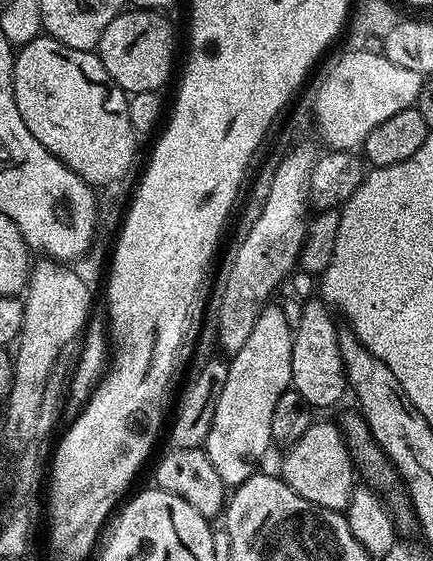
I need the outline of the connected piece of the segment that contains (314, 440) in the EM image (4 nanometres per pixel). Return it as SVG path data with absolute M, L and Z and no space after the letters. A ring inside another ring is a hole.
M320 420L310 424L303 435L286 447L289 449L281 460L279 475L287 486L291 486L291 490L295 490L295 494L299 494L299 498L307 498L307 502L320 508L344 513L355 487L353 459L340 427L336 423L328 424Z

